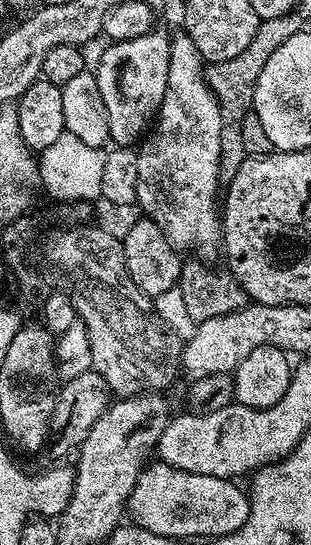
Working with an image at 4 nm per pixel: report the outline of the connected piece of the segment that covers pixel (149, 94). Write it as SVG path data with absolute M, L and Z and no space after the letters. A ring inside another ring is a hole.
M157 29L142 37L133 37L130 41L107 44L107 49L98 61L96 76L100 99L104 99L110 141L114 145L133 146L151 128L158 108L162 105L168 83L170 39L167 30Z

